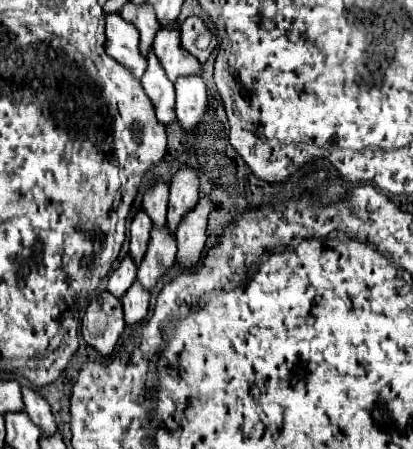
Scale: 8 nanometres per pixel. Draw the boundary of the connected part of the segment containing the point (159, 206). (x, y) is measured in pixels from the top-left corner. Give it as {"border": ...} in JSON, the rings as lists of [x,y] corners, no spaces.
{"border":[[[156,181],[150,187],[150,191],[144,195],[142,207],[152,219],[152,225],[162,227],[166,223],[166,209],[168,209],[168,183]]]}

